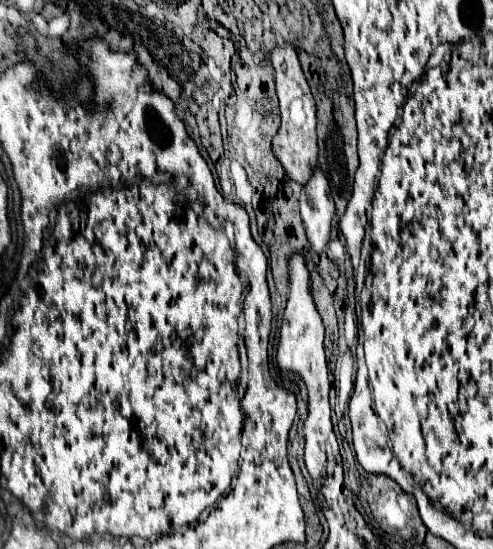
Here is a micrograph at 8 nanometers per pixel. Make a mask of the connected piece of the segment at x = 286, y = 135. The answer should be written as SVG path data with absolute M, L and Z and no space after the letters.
M280 44L272 54L270 62L276 70L276 90L280 100L280 114L282 114L282 126L278 136L274 138L274 156L280 160L280 164L286 170L286 178L292 184L308 184L314 170L318 168L318 138L316 138L316 104L314 96L310 92L310 86L304 78L304 72L300 68L296 50L288 44Z

